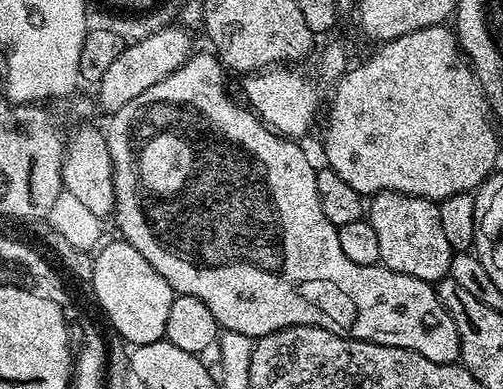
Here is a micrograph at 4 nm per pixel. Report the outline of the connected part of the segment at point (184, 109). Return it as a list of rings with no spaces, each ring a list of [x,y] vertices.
[[[201,51],[194,52],[193,56],[187,59],[187,63],[183,63],[183,67],[179,67],[171,75],[167,75],[167,79],[159,79],[159,83],[155,83],[155,87],[147,87],[147,91],[143,91],[141,95],[135,95],[135,99],[131,99],[131,103],[123,103],[123,107],[119,107],[119,111],[115,111],[108,118],[109,126],[104,126],[103,132],[107,147],[110,149],[111,163],[113,164],[113,183],[114,183],[114,207],[115,220],[117,219],[117,229],[120,240],[131,243],[131,247],[135,247],[135,251],[139,251],[139,255],[143,255],[143,259],[147,259],[147,263],[151,263],[151,267],[155,267],[155,271],[159,271],[159,275],[163,275],[163,279],[167,279],[167,283],[172,287],[174,294],[191,295],[195,299],[203,299],[203,303],[207,303],[207,308],[211,311],[211,315],[215,315],[218,326],[222,330],[230,333],[238,333],[239,335],[247,335],[254,339],[258,337],[266,337],[280,329],[287,327],[295,327],[296,325],[314,325],[320,329],[326,329],[332,333],[337,333],[341,337],[351,337],[355,341],[370,341],[371,343],[379,343],[387,347],[403,347],[407,351],[415,351],[419,355],[423,355],[427,359],[431,359],[435,363],[443,363],[444,365],[452,365],[461,356],[461,344],[459,343],[459,331],[455,327],[455,319],[451,319],[451,315],[443,307],[443,303],[437,298],[437,290],[432,284],[423,279],[415,279],[411,275],[403,275],[402,273],[392,273],[386,269],[384,265],[378,263],[375,265],[360,265],[359,263],[351,263],[351,259],[347,259],[347,255],[343,255],[343,247],[339,247],[339,235],[337,234],[338,226],[331,223],[331,219],[327,219],[327,215],[323,215],[323,207],[319,207],[319,187],[317,186],[317,169],[315,165],[309,162],[309,157],[300,149],[296,140],[288,137],[282,137],[281,134],[273,132],[268,125],[261,122],[261,118],[249,108],[248,104],[236,101],[229,94],[229,89],[225,86],[225,76],[227,70],[212,52]]]

